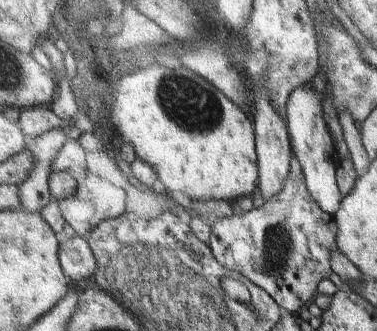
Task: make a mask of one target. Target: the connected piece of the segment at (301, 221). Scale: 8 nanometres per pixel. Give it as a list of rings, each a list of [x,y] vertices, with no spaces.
[[[293,157],[282,191],[251,211],[237,211],[213,224],[209,246],[222,265],[241,272],[264,289],[285,312],[297,315],[314,303],[322,279],[332,277],[332,253],[338,249],[338,223],[308,191],[302,167]]]

